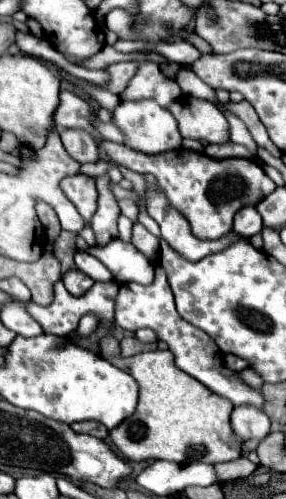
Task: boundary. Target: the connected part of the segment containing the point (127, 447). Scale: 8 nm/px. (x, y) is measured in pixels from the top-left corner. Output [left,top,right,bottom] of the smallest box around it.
[101,335,249,463]

